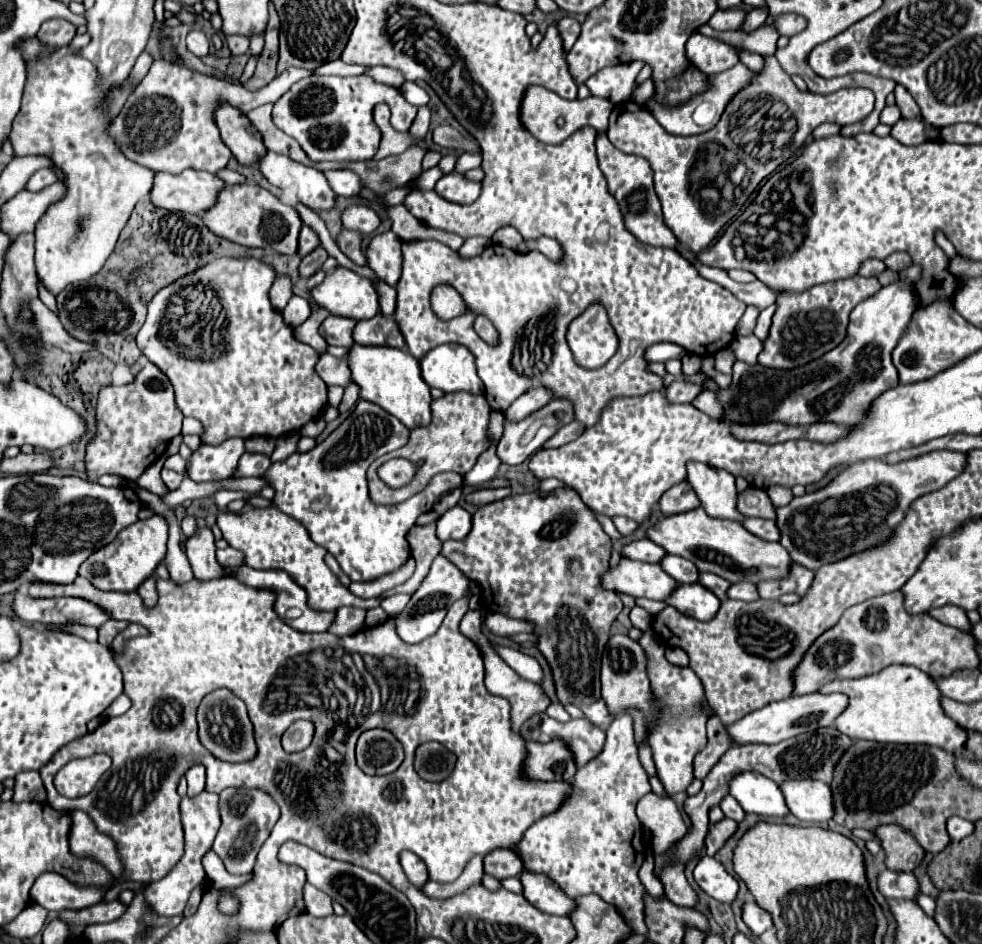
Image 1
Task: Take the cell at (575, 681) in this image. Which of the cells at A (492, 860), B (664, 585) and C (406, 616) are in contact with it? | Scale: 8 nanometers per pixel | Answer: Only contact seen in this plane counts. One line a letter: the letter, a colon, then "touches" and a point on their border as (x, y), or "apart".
A: apart
B: touches (602, 583)
C: touches (456, 566)

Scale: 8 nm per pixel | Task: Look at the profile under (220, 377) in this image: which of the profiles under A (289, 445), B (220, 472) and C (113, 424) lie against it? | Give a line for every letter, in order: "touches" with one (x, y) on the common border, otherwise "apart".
A: touches (287, 433)
B: touches (223, 441)
C: touches (170, 384)

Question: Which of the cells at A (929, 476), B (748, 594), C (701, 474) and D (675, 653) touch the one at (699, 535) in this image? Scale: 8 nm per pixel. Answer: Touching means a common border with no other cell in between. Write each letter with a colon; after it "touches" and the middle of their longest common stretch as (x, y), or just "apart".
A: touches (787, 551)
B: touches (746, 581)
C: touches (718, 518)
D: apart

